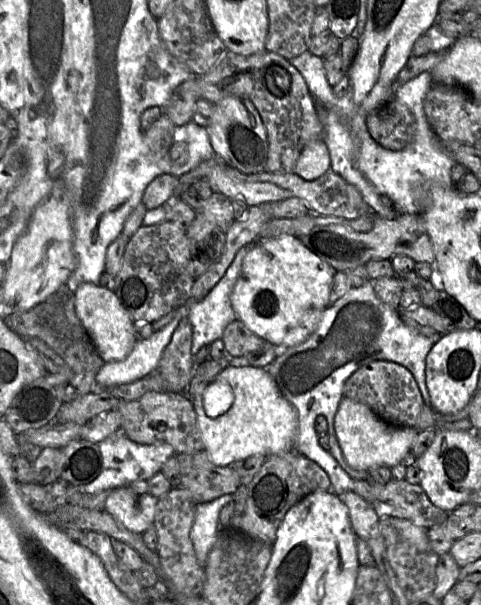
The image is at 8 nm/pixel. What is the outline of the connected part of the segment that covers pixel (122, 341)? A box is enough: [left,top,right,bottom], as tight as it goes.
[74,282,137,362]

